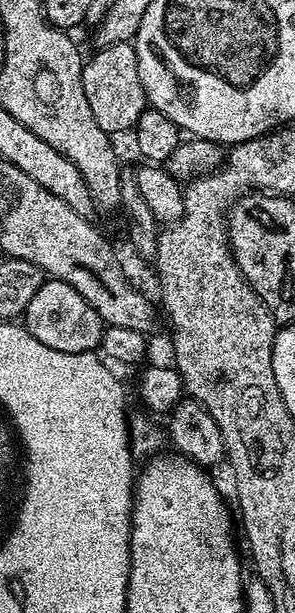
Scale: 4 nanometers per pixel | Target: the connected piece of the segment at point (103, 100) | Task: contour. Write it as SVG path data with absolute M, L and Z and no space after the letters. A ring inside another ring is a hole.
M119 41L113 45L106 45L95 50L97 53L85 60L82 71L82 91L86 91L86 103L90 103L90 111L94 115L94 120L98 122L98 127L106 131L109 135L124 133L135 130L138 119L144 109L149 108L148 96L144 94L142 79L138 75L138 59L136 58L135 44Z

